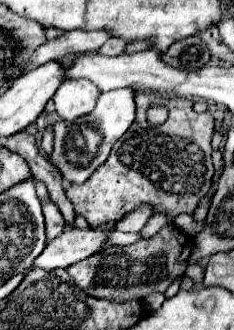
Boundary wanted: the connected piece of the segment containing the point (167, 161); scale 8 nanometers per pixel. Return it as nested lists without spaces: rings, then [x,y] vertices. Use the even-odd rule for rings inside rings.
[[[137,94],[135,104],[137,116],[131,128],[115,142],[107,162],[101,164],[85,184],[67,188],[67,198],[71,200],[75,212],[85,216],[91,226],[117,222],[139,204],[151,204],[157,212],[165,212],[171,218],[181,212],[191,214],[197,202],[209,190],[213,176],[213,116],[209,112],[193,112],[193,102],[187,98]],[[151,106],[165,106],[169,110],[167,122],[151,126],[145,116]]]

